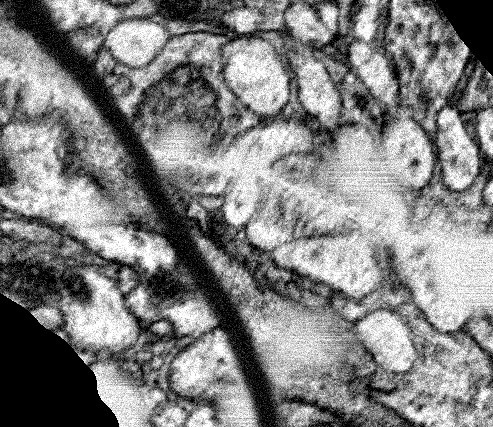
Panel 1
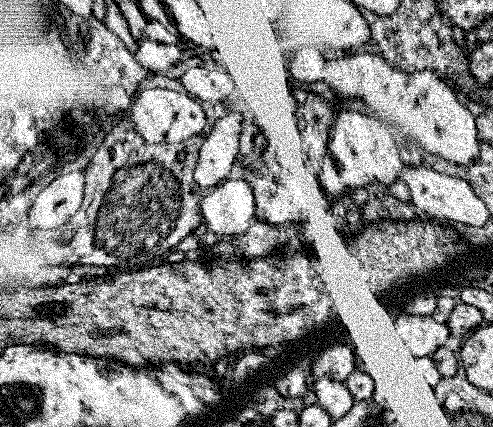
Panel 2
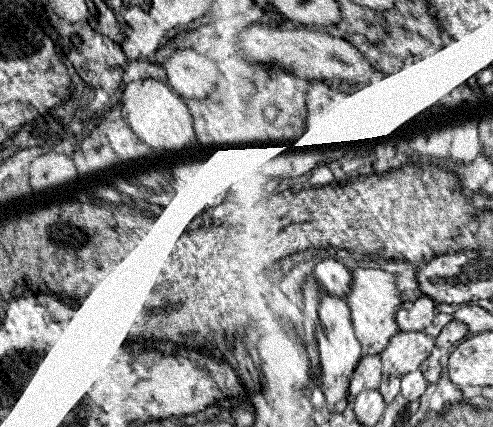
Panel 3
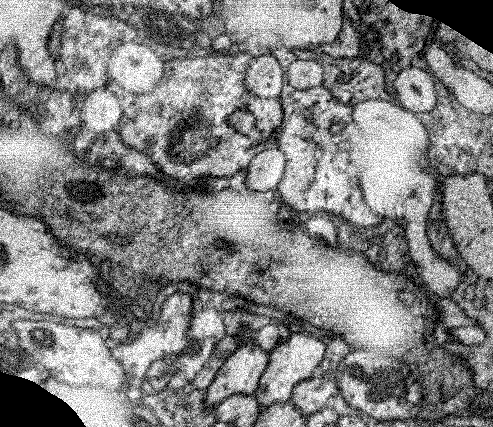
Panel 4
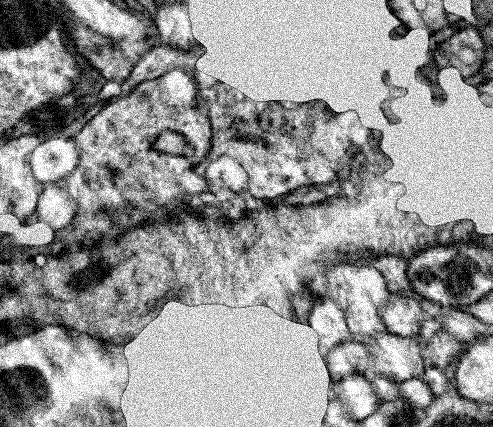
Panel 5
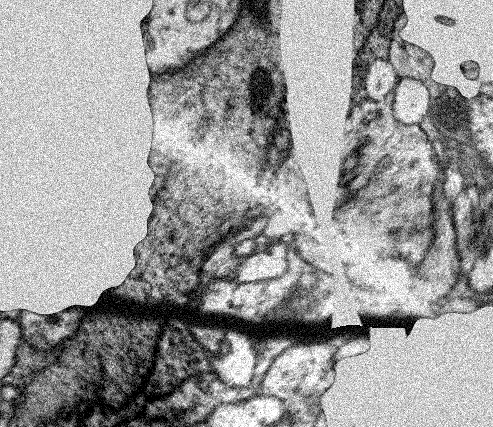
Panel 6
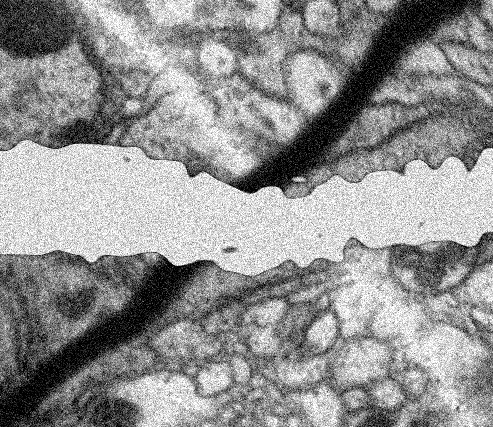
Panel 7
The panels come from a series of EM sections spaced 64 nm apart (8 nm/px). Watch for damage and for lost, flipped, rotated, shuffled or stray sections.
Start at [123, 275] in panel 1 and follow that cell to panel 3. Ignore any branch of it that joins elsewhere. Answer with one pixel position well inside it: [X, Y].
[242, 417]

